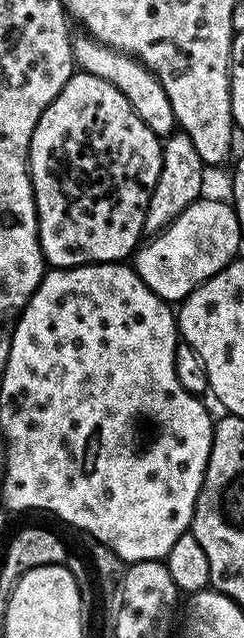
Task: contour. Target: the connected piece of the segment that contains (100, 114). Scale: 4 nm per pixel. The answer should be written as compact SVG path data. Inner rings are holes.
M82 71L72 73L57 99L37 119L27 162L37 207L39 242L43 260L50 268L72 269L106 261L123 263L139 248L147 204L157 187L157 175L161 175L163 147L161 138L141 123L141 115L129 107L129 99L113 83Z

